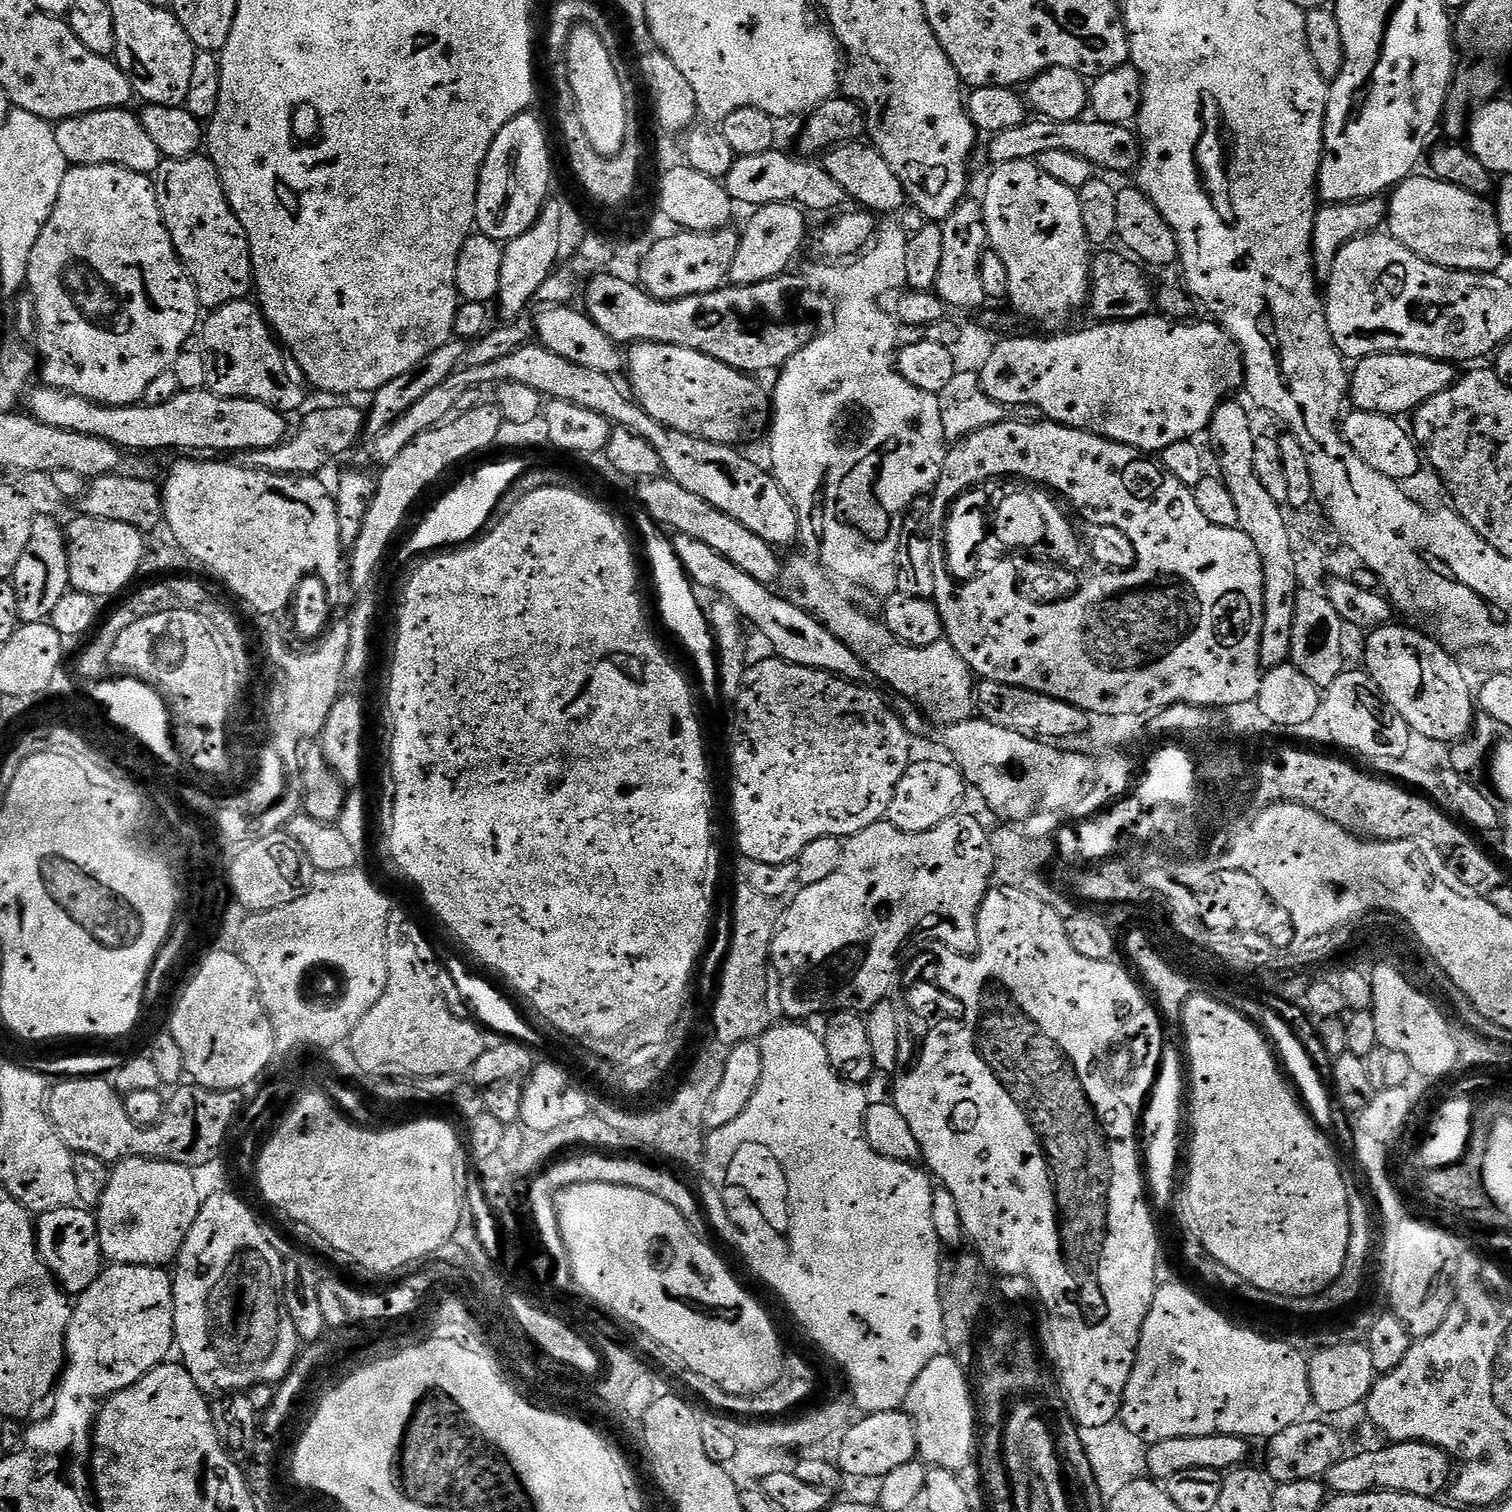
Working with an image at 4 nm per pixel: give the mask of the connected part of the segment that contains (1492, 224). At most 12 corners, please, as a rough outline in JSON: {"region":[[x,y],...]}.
{"region":[[1431,174],[1387,197],[1387,235],[1426,262],[1491,272],[1506,237],[1485,197]]}

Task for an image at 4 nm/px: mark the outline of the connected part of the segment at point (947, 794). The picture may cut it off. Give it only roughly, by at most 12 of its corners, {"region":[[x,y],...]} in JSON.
{"region":[[919,760],[902,774],[887,823],[934,830],[965,811],[955,763]]}

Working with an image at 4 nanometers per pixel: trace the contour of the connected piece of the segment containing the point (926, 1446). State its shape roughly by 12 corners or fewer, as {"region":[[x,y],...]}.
{"region":[[952,1355],[910,1386],[925,1465],[960,1474],[978,1444],[974,1392]]}

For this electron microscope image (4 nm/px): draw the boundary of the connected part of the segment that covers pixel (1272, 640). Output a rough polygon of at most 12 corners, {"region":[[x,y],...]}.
{"region":[[1228,398],[1206,437],[1262,558],[1267,670],[1291,661],[1302,591],[1285,509],[1254,474],[1249,409]]}

